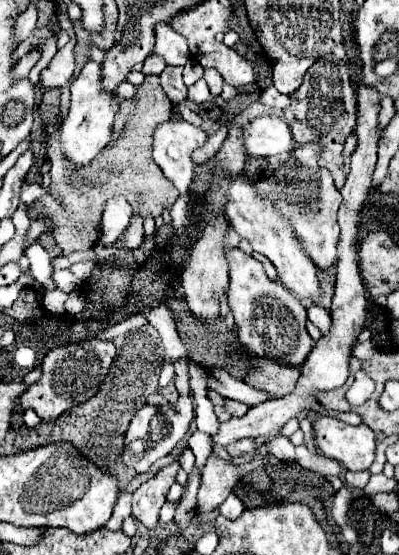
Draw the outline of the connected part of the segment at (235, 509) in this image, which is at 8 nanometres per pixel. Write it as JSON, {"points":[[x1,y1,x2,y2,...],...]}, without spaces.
{"points":[[229,495,225,501,223,501,223,505,219,507,219,513,223,515,223,517,227,517,227,519,237,519,241,513,243,513,243,503,241,503,241,499,237,497,237,495]]}

